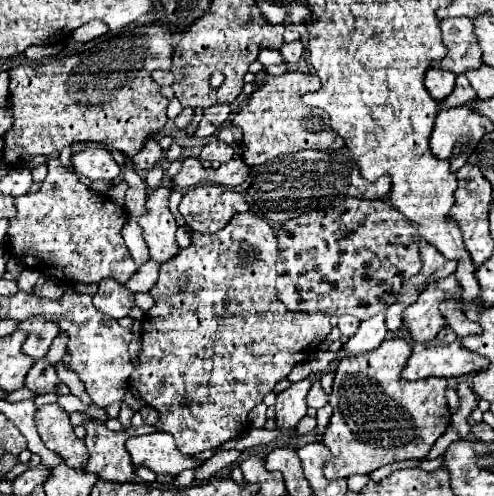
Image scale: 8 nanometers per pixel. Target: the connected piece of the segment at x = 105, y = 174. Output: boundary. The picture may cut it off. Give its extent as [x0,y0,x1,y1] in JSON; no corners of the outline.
[70,144,120,182]

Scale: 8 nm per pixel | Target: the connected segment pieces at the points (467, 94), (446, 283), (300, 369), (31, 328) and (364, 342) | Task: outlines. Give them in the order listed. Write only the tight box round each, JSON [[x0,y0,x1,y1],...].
[[440,74,476,108],[404,276,460,344],[288,362,310,382],[18,315,60,358],[344,314,388,356]]

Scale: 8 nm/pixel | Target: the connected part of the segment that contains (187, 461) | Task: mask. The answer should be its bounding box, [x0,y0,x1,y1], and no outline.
[126,432,200,476]

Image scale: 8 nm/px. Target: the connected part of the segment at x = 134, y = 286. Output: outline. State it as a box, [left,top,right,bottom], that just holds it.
[126,260,160,294]

